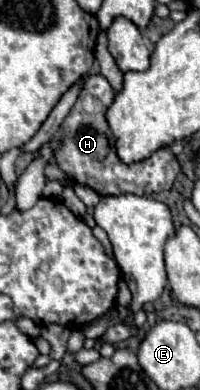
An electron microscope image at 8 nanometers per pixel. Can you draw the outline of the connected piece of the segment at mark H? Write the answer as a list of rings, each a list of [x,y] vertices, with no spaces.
[[[88,75],[86,83],[78,95],[78,101],[74,103],[72,111],[62,123],[62,133],[56,137],[60,141],[60,147],[54,151],[58,167],[74,181],[80,185],[86,185],[100,195],[124,195],[124,193],[134,193],[134,195],[154,195],[160,191],[168,191],[180,171],[180,165],[176,157],[168,149],[158,149],[156,155],[150,155],[144,161],[136,163],[122,163],[118,157],[108,157],[110,155],[110,141],[114,143],[116,137],[112,135],[108,121],[106,121],[106,111],[114,101],[114,89],[106,81],[104,75]]]

